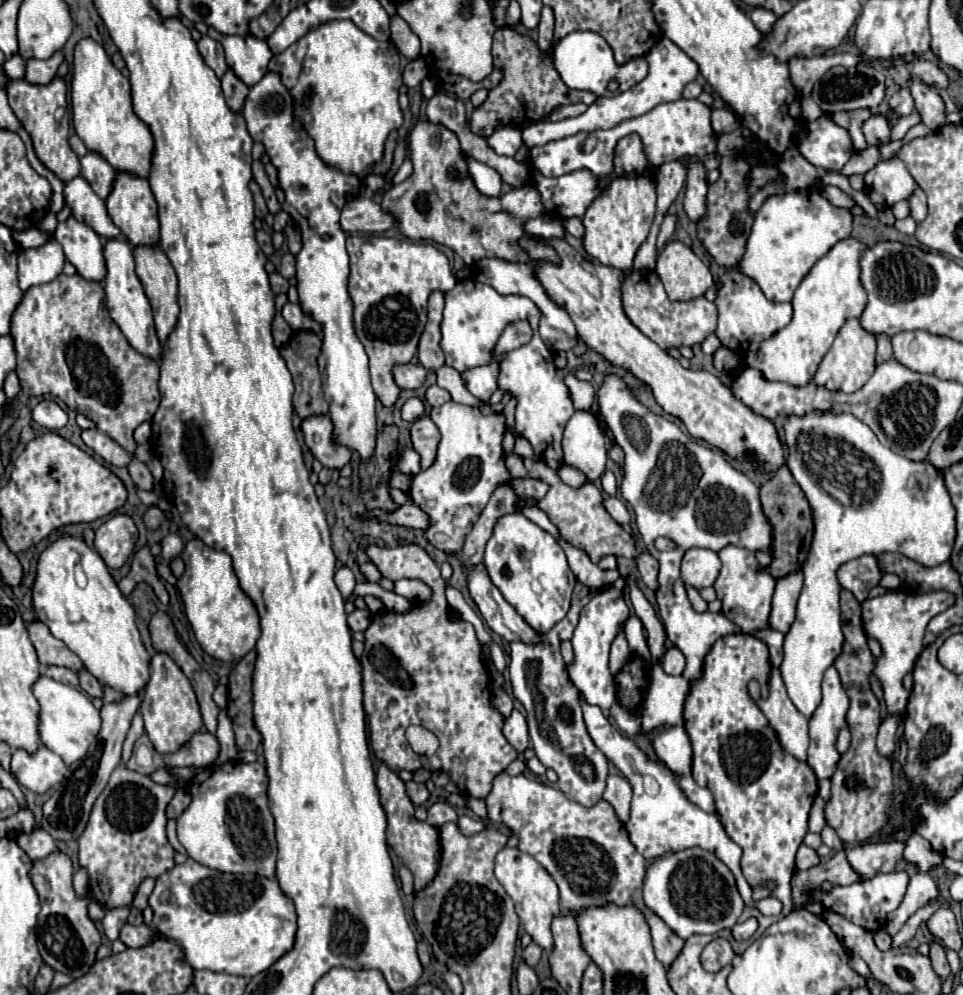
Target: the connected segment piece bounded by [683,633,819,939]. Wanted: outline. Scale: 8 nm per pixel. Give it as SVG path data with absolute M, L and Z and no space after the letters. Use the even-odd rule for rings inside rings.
M747 633L721 637L715 641L711 651L705 655L701 677L691 681L691 691L685 699L685 711L683 711L685 729L693 743L693 779L697 785L707 787L713 793L715 809L725 827L725 833L729 835L729 839L733 839L743 849L741 869L743 869L745 879L749 883L755 883L753 899L759 901L759 899L765 899L771 895L783 903L783 911L777 917L765 917L755 907L743 909L739 921L745 921L749 917L755 917L759 921L759 929L753 935L753 939L761 937L763 931L773 921L779 921L793 911L791 875L795 873L795 853L797 853L797 847L803 843L803 837L807 835L809 809L811 809L813 799L819 789L813 769L807 763L797 761L793 755L789 755L779 745L779 739L777 739L773 727L769 725L765 715L759 711L759 707L747 693L747 683L751 679L757 679L761 685L761 695L767 697L769 675L771 675L769 649L761 639L747 635ZM765 881L775 881L777 887L773 891L769 891L763 887Z

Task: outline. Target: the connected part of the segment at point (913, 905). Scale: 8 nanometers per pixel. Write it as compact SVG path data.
M923 871L915 873L915 875L909 879L909 887L907 887L905 899L901 901L901 905L899 905L895 911L891 911L891 913L887 915L887 925L885 925L887 933L889 933L889 935L895 935L895 933L901 929L901 925L903 925L919 907L923 907L927 901L935 899L937 895L939 895L937 885L935 885L935 881L933 881L933 877L931 877L929 873L923 873Z

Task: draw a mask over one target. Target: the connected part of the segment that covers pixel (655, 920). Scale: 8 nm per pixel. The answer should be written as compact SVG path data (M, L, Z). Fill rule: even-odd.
M649 913L647 923L651 927L651 939L653 939L655 955L665 967L669 967L671 961L679 955L679 951L683 947L683 939L655 913Z

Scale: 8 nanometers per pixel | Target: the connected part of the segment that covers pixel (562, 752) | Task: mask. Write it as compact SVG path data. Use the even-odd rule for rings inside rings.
M581 581L575 585L571 609L551 631L545 633L541 643L511 643L511 663L509 663L509 677L513 685L513 695L523 703L527 711L529 735L533 741L533 749L537 759L551 767L559 775L559 789L571 799L581 803L583 807L593 807L603 799L605 781L609 775L609 761L607 757L593 745L581 711L581 695L573 681L569 679L567 665L561 657L561 641L571 639L577 627L581 609L589 603L589 587Z

